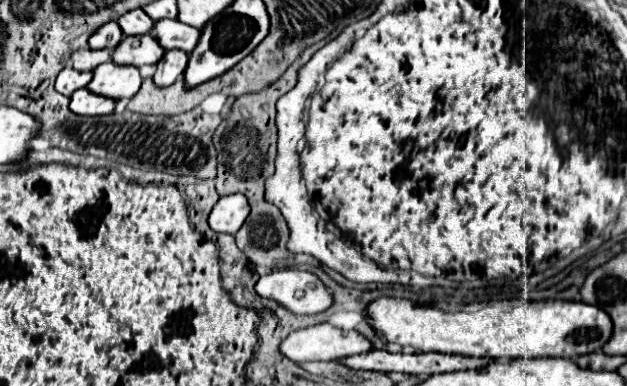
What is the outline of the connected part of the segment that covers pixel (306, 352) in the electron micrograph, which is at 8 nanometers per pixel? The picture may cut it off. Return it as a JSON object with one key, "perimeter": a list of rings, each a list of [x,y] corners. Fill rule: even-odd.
{"perimeter":[[[332,323],[296,329],[280,343],[280,353],[292,361],[336,361],[370,349],[370,341],[358,331],[346,331]]]}

